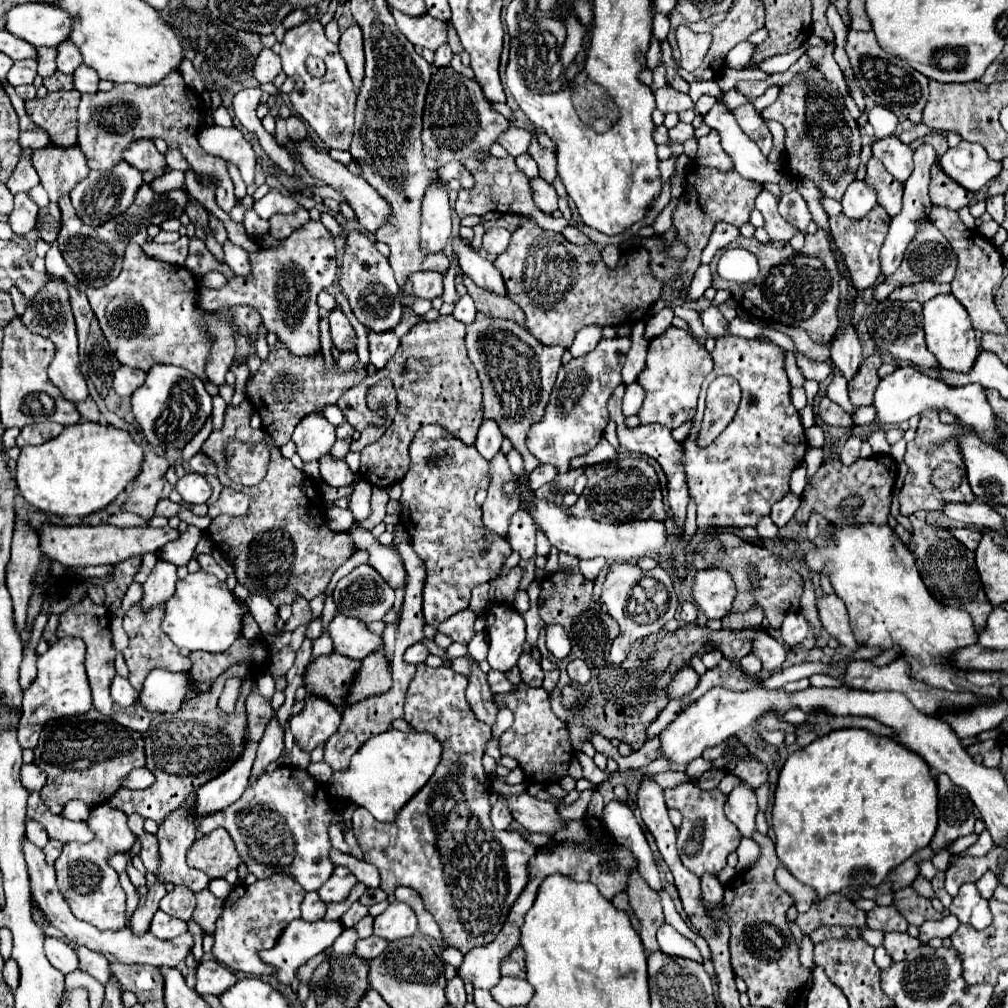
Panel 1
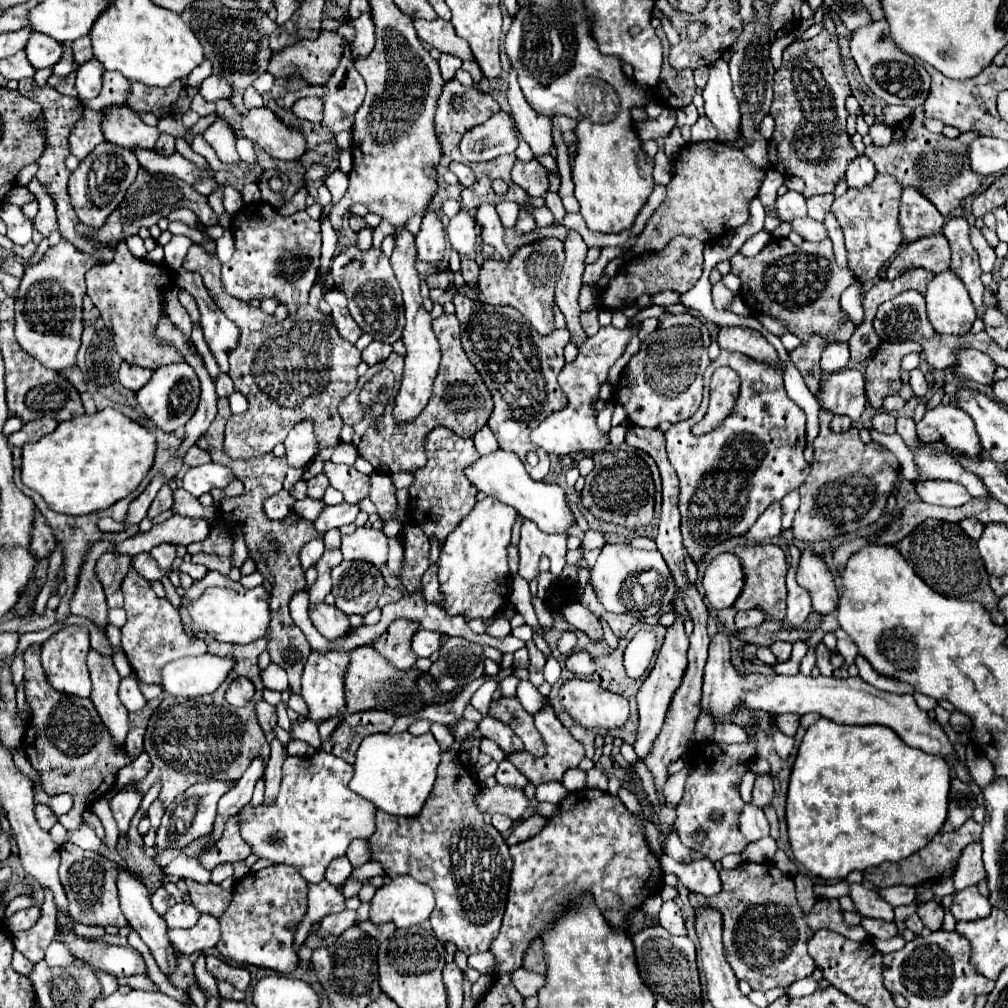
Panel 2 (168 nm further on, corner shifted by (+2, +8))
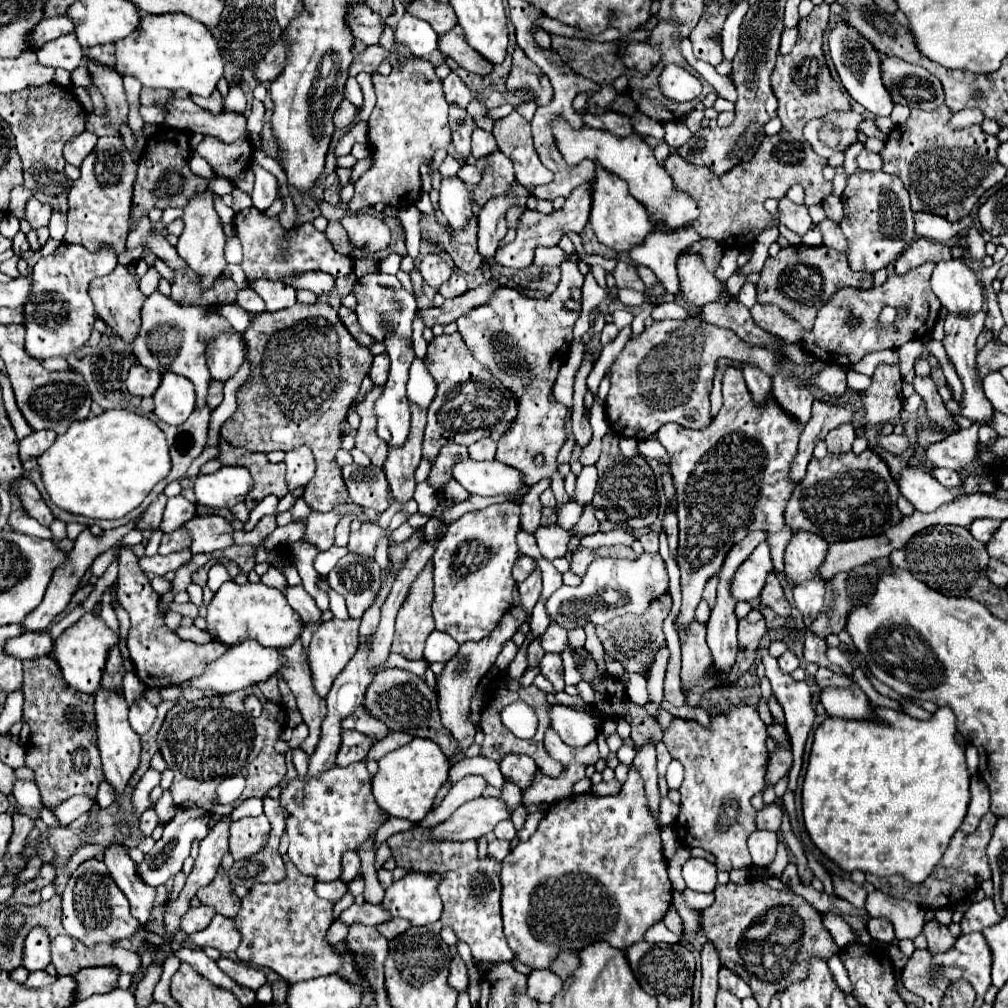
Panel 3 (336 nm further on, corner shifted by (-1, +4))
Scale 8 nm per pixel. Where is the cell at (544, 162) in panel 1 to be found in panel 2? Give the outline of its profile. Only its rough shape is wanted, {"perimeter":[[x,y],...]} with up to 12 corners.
{"perimeter":[[510,71],[508,103],[522,139],[534,155],[550,153],[550,117],[526,103]]}

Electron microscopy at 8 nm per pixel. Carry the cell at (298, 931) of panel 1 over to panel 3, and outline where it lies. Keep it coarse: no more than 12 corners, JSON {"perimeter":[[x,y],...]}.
{"perimeter":[[353,903],[339,919],[347,925],[391,921],[383,905]]}

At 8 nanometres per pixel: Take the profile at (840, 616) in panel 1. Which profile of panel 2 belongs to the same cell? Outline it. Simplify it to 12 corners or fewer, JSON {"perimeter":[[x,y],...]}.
{"perimeter":[[802,551],[796,581],[820,615],[838,609],[826,563]]}

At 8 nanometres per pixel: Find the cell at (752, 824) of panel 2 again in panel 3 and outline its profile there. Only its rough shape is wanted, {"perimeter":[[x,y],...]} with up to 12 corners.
{"perimeter":[[755,831],[749,837],[753,865],[767,867],[775,859],[777,835]]}

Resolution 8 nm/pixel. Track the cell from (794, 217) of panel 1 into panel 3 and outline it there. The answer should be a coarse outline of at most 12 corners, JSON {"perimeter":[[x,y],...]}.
{"perimeter":[[779,201],[781,223],[799,237],[811,227],[805,205]]}

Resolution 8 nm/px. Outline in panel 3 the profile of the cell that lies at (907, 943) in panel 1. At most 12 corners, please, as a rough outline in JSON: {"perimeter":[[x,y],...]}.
{"perimeter":[[869,919],[867,933],[883,943],[895,941],[889,919]]}

